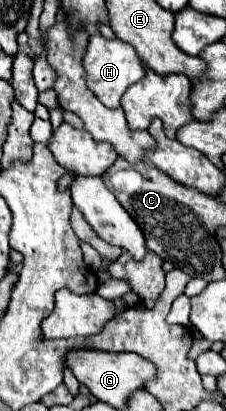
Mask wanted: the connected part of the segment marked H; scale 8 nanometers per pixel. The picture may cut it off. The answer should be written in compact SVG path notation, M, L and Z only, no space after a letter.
M93 34L89 44L87 44L87 52L83 58L83 66L87 68L87 84L93 90L93 94L107 106L107 108L119 108L121 106L121 96L123 92L139 82L141 78L145 78L145 66L141 64L137 50L123 42L123 40L107 40L101 34Z

